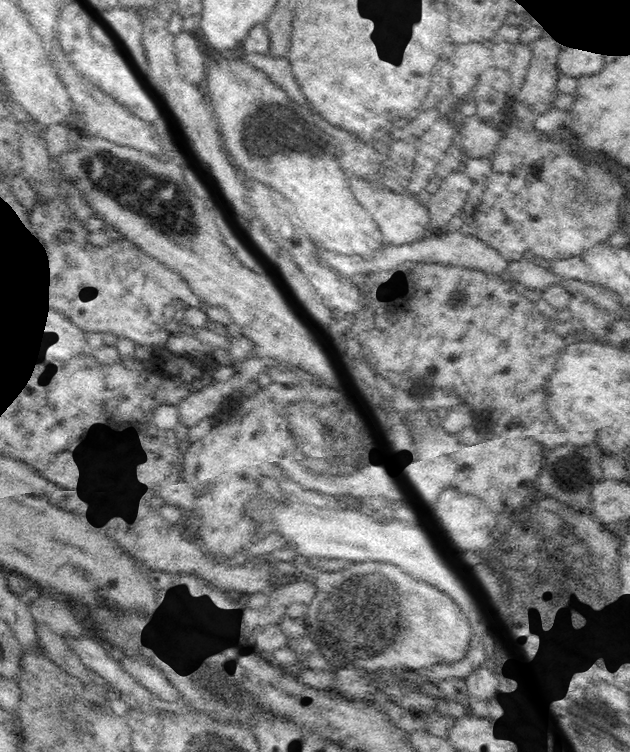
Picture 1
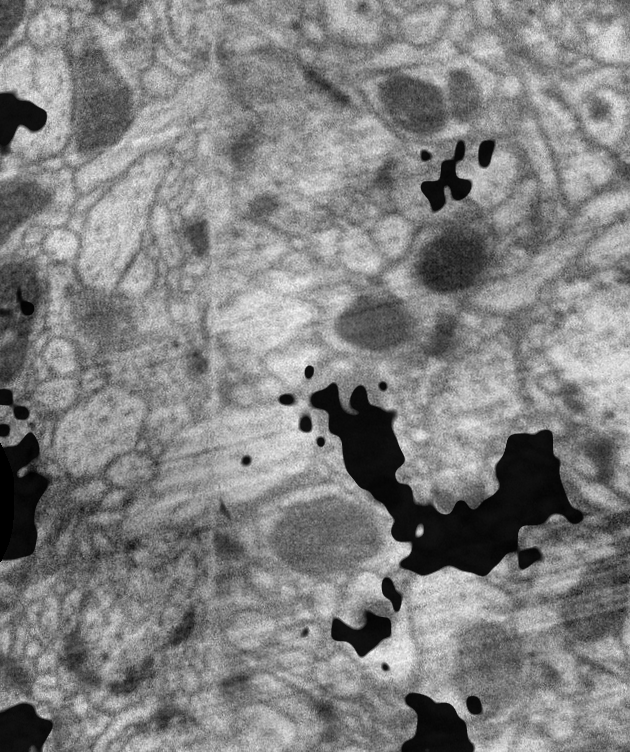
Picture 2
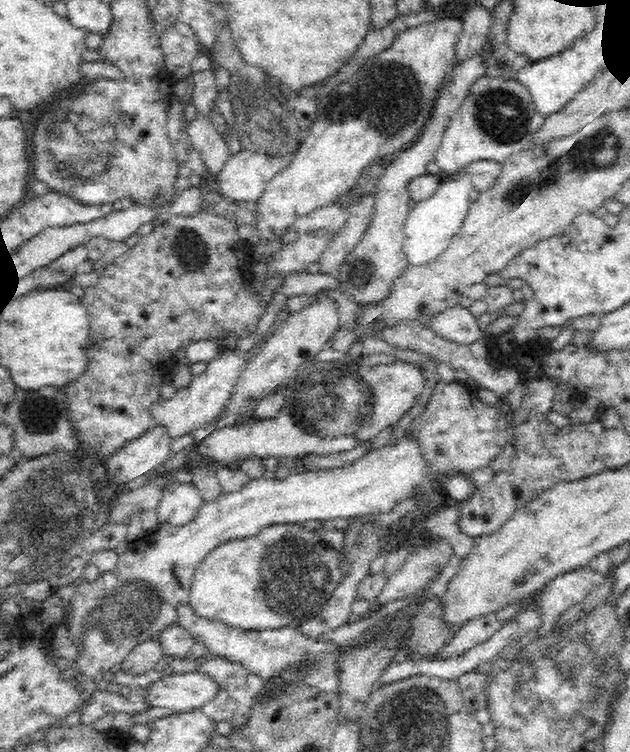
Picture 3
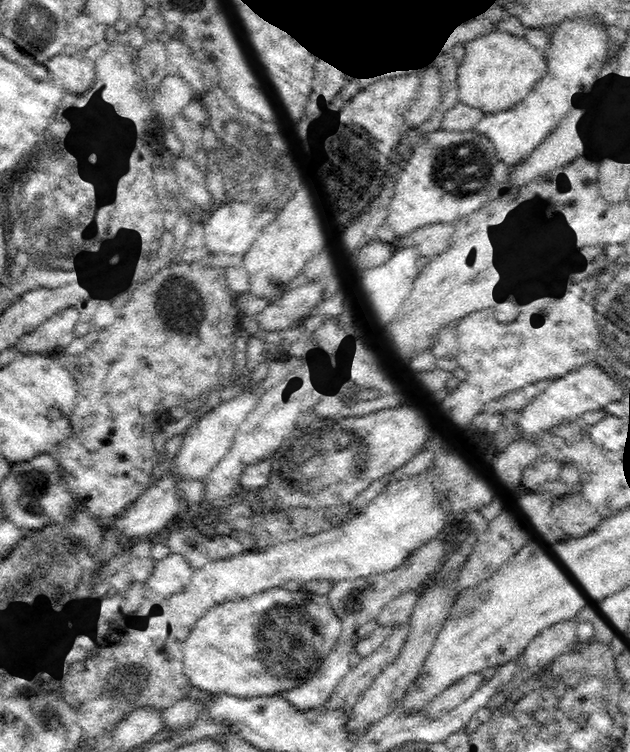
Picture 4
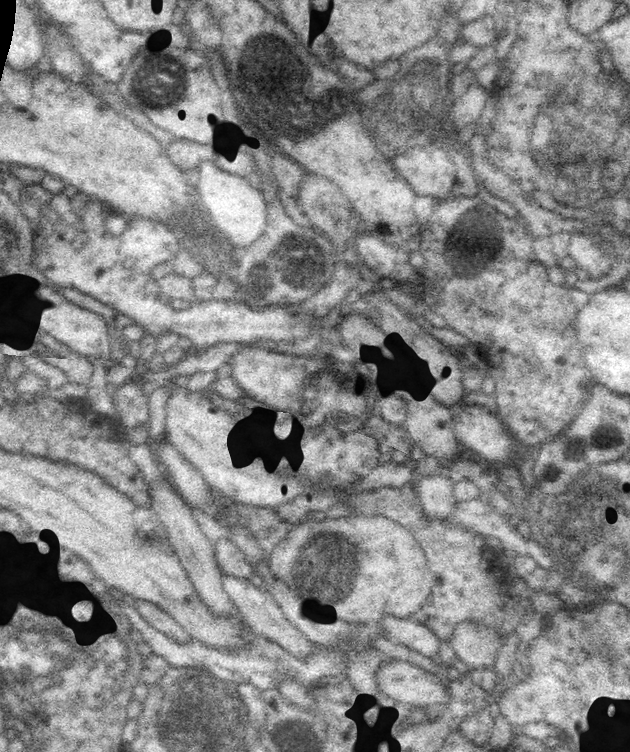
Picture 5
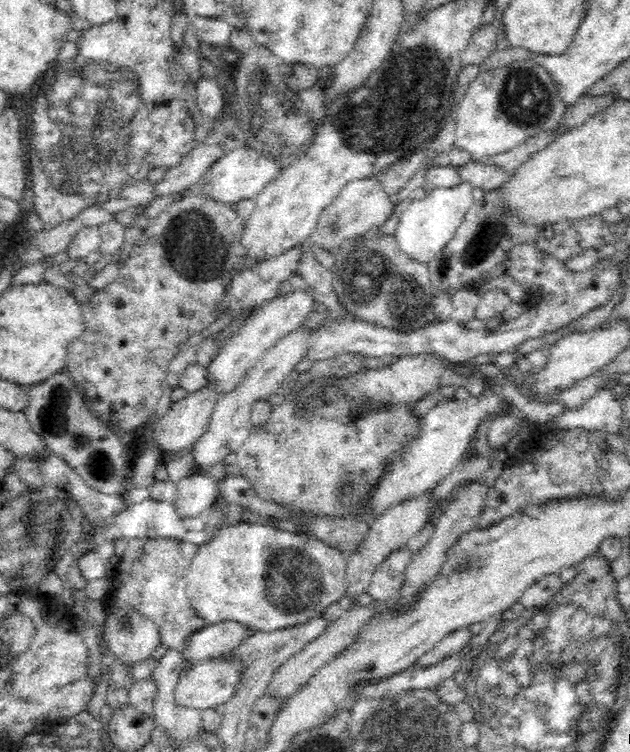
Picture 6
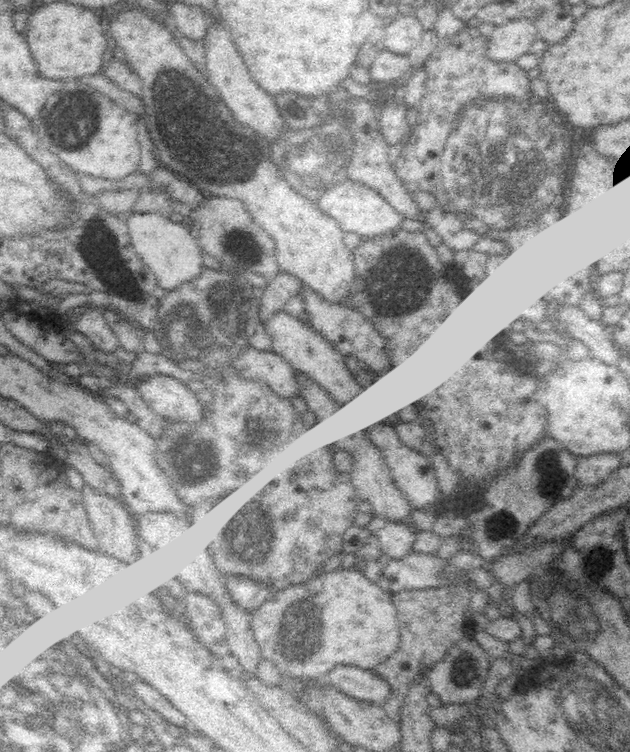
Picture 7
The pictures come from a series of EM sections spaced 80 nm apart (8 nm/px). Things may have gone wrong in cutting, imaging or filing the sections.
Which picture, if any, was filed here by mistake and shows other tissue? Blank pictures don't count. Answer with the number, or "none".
2

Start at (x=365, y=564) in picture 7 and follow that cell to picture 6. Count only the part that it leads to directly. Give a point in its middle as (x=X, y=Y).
(x=151, y=519)

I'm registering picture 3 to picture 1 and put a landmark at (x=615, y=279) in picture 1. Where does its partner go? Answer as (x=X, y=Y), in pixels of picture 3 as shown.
(x=41, y=227)

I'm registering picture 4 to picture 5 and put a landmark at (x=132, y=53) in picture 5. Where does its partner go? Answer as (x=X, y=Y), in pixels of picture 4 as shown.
(x=497, y=134)

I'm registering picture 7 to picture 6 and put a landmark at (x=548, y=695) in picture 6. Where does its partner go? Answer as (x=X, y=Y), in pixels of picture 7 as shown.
(x=42, y=736)

